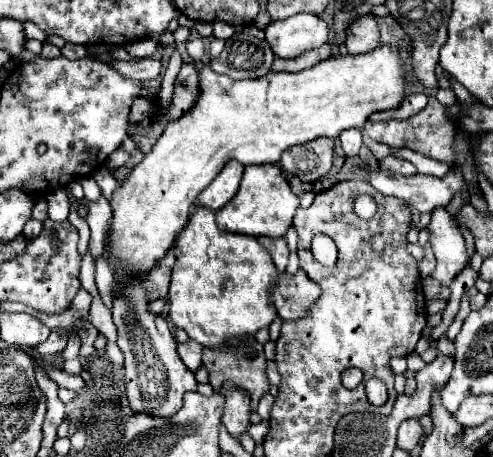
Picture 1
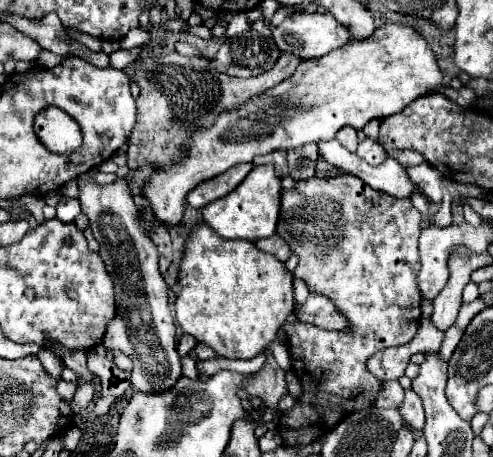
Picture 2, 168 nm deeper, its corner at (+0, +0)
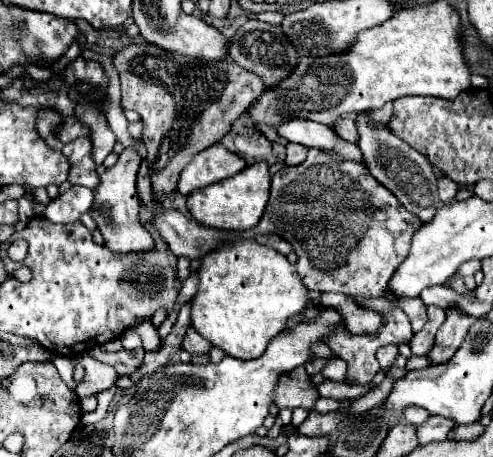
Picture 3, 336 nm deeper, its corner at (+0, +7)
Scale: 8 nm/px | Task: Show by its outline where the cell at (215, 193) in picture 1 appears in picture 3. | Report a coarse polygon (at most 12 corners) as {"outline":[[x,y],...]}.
{"outline":[[222,143],[198,153],[180,173],[178,191],[190,195],[228,179],[246,161]]}

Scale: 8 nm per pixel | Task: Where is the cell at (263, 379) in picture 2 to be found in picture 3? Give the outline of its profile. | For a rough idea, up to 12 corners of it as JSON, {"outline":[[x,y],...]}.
{"outline":[[304,367],[278,379],[274,403],[310,411],[318,399]]}

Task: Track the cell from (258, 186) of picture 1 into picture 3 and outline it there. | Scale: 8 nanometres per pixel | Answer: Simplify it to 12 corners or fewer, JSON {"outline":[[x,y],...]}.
{"outline":[[248,165],[188,197],[192,217],[254,229],[270,199],[270,165]]}

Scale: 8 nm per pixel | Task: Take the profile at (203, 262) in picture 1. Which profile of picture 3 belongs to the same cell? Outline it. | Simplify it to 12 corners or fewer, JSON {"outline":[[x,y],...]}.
{"outline":[[254,239],[200,259],[192,325],[260,357],[308,309],[294,265]]}

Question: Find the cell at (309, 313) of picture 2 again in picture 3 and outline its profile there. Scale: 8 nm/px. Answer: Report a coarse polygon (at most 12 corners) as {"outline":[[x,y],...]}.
{"outline":[[322,293],[318,305],[342,317],[350,333],[370,335],[382,317],[352,297]]}

